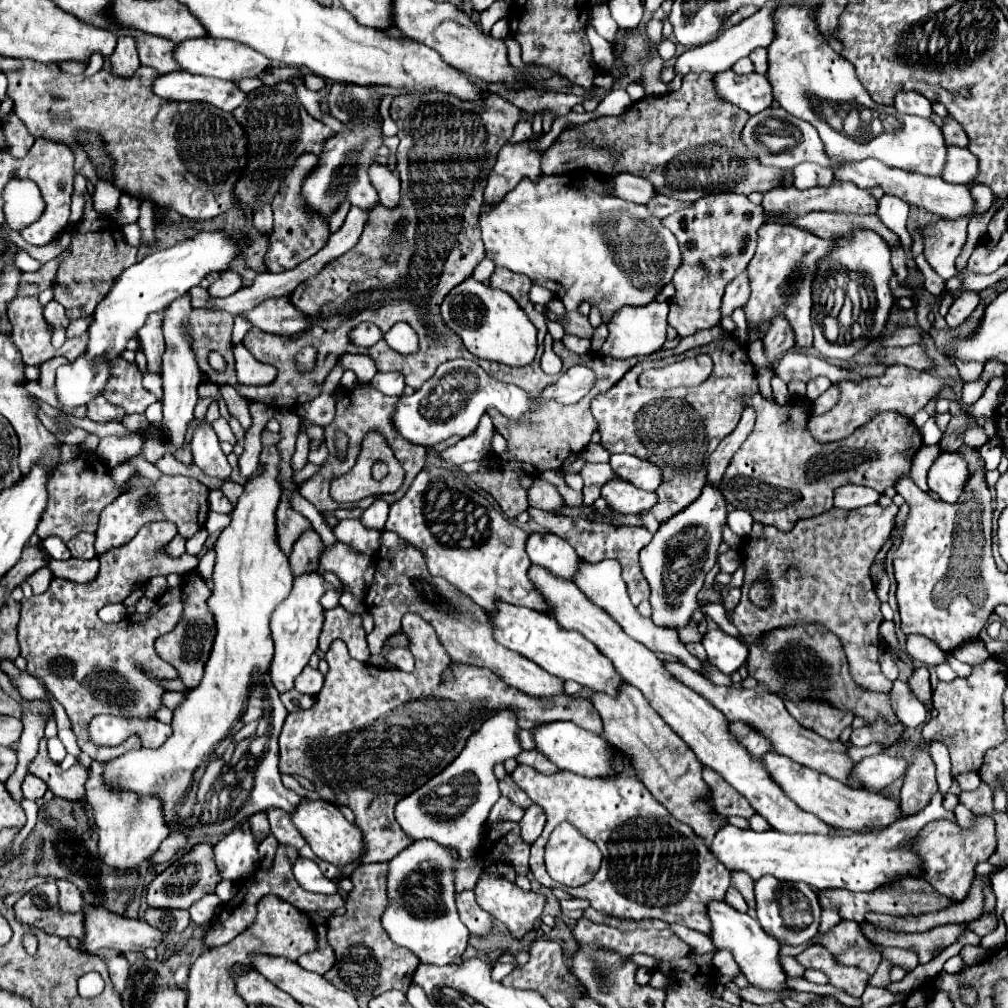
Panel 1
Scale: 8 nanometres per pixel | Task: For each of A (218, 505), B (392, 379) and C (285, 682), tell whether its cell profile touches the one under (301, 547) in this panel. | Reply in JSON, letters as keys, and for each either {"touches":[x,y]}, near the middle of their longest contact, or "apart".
{"A":"apart","B":"apart","C":{"touches":[305,572]}}

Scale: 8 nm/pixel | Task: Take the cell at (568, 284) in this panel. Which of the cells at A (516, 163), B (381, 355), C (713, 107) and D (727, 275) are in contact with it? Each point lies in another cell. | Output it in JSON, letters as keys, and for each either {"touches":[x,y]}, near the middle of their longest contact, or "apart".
{"A":{"touches":[514,187]},"B":{"touches":[480,230]},"C":{"touches":[577,169]},"D":{"touches":[677,245]}}

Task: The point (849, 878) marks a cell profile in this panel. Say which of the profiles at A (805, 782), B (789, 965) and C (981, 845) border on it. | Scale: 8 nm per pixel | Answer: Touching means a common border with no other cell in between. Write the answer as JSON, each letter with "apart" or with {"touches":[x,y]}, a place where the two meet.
{"A":{"touches":[878,829]},"B":"apart","C":{"touches":[932,821]}}

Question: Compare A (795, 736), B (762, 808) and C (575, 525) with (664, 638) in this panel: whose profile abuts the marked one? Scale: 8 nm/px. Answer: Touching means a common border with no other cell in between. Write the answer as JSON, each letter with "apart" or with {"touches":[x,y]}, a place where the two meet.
{"A":{"touches":[686,665]},"B":{"touches":[612,618]},"C":{"touches":[621,574]}}

